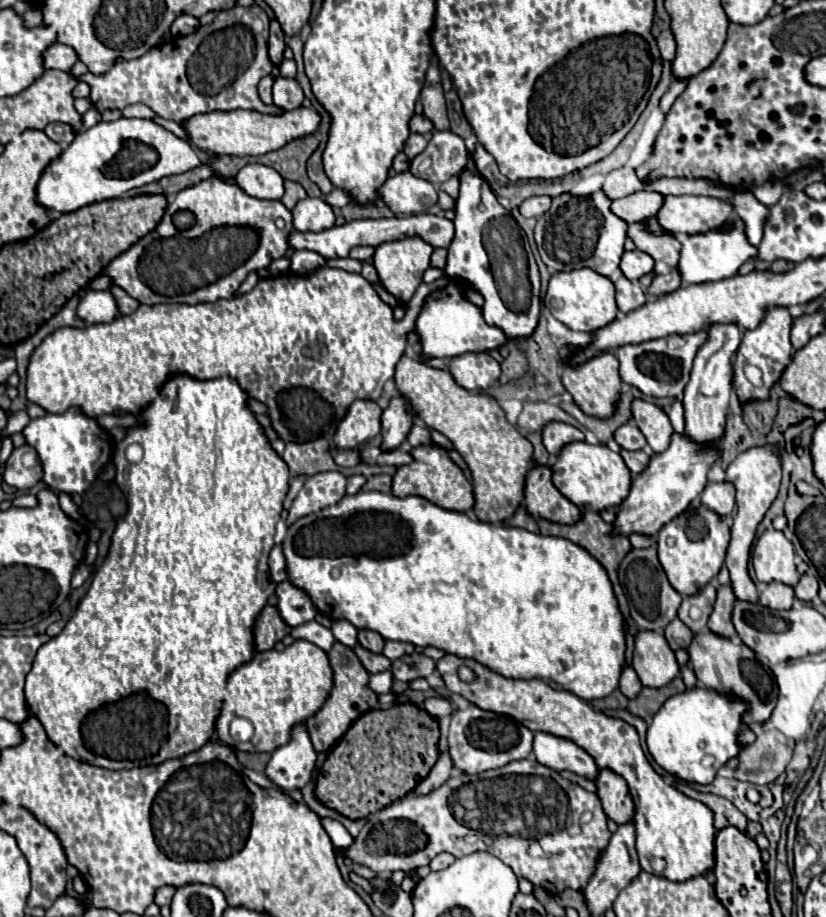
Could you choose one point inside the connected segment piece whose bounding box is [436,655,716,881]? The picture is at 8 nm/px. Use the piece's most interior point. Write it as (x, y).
(668, 824)

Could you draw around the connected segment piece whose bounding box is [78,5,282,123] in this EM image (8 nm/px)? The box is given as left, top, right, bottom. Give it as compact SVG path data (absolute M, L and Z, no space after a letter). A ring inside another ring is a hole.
M236 5L220 11L214 23L198 27L192 35L174 37L146 55L116 63L104 75L84 73L78 81L90 85L94 109L124 109L134 103L148 105L156 115L184 123L198 113L254 109L260 113L282 113L280 107L266 107L258 97L258 81L272 73L268 59L270 18L259 6Z

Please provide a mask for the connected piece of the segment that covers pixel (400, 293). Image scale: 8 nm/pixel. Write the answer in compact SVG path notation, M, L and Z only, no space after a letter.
M418 235L378 245L376 253L374 253L374 267L378 271L378 277L380 277L382 285L384 285L384 289L388 293L392 293L394 297L398 297L400 301L408 303L412 299L414 291L418 289L418 285L422 283L424 271L430 267L432 251L434 249L422 237L418 237Z

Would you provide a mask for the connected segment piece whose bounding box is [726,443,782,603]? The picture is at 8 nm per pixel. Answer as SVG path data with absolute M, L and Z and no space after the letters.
M772 443L750 447L744 453L740 453L726 469L726 481L732 481L736 487L736 505L738 505L738 513L732 519L732 541L730 541L728 555L726 555L726 567L730 569L730 581L732 581L736 599L752 601L752 603L756 603L756 585L748 577L748 557L750 557L750 545L756 535L756 527L762 521L768 507L772 505L778 493L778 487L780 487L780 477L782 477L780 463L782 461L776 449L778 447Z

